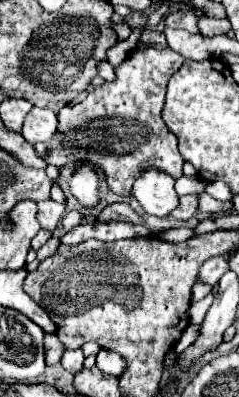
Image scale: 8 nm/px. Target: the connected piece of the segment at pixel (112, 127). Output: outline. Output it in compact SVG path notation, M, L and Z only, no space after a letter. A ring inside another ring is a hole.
M138 46L116 68L116 80L114 82L106 82L106 84L94 88L94 92L90 92L78 106L72 106L72 108L64 106L58 112L56 134L50 140L34 146L38 156L42 156L48 164L56 166L58 170L64 168L66 164L82 164L82 162L94 164L104 172L110 190L118 196L132 196L132 184L140 176L140 172L146 170L146 168L156 168L160 172L170 174L172 178L180 178L184 158L178 152L176 136L166 128L160 114L162 114L162 108L164 108L168 78L174 72L178 72L182 62L184 62L184 58L180 54L174 54L174 50L170 50L170 48L156 50L156 48L148 48L148 46Z

